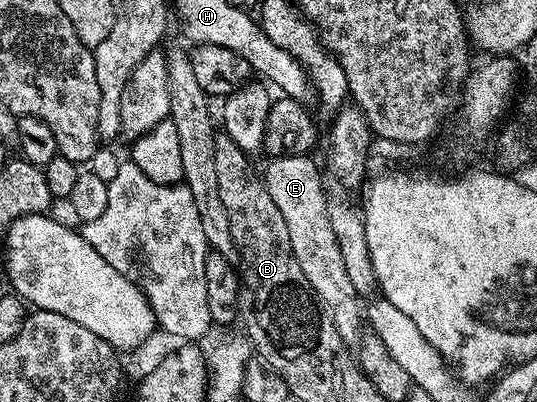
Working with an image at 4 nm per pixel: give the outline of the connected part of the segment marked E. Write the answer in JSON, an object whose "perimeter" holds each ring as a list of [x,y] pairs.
{"perimeter":[[[308,155],[272,157],[263,171],[263,181],[272,201],[279,206],[279,211],[287,222],[288,233],[291,234],[291,250],[339,332],[342,345],[353,346],[363,335],[363,302],[355,286],[351,286],[351,278],[347,278],[347,266],[343,266],[343,254],[329,217],[327,191],[321,185],[316,162],[309,159],[313,158]]]}

